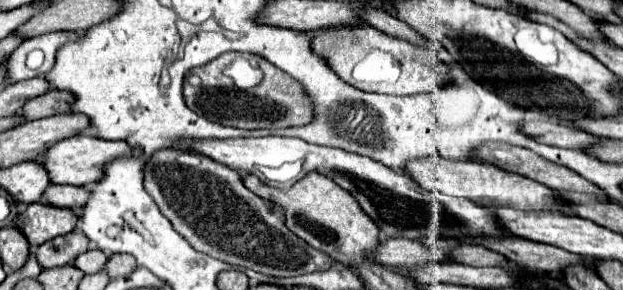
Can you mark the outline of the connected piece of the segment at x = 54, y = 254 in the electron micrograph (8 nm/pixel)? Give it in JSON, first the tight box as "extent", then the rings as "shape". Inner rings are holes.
{"extent":[33,231,89,269],"shape":[[[73,231],[35,247],[33,253],[37,255],[39,263],[49,269],[59,265],[71,265],[87,249],[89,249],[89,239],[83,233]]]}

